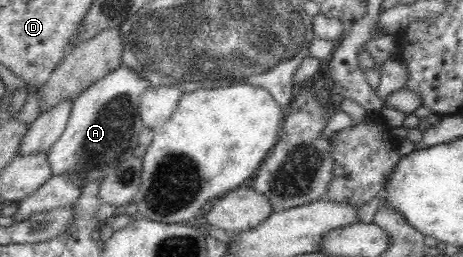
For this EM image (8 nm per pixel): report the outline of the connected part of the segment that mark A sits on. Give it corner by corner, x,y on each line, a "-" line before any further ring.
118,66
114,71
106,74
101,80
94,82
73,101
70,116
60,138
46,152
49,167
53,177
67,175
67,177
81,177
81,187
86,187
94,181
102,181
108,177
120,163
128,161
138,146
138,137
145,128
140,118
138,107
142,93
148,87
148,80
142,78
136,70

